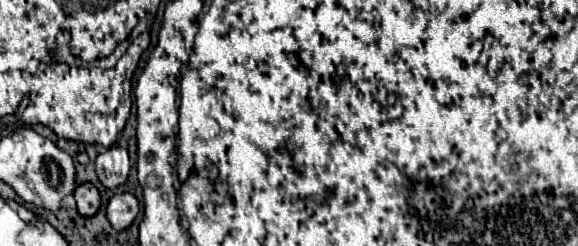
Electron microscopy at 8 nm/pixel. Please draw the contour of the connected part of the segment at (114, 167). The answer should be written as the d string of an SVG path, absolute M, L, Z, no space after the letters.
M111 146L95 160L95 170L105 188L117 188L127 180L129 174L129 154L123 146Z

